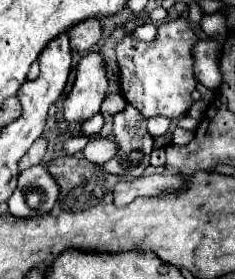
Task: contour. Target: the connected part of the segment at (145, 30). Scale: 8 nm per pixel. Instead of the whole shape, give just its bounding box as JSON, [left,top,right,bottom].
[132,24,158,42]

